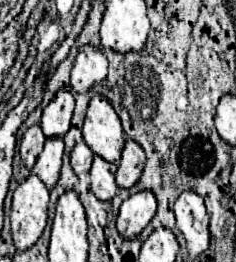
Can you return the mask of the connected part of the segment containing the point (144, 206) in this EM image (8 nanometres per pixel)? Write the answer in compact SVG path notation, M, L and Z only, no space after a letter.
M140 190L136 194L130 194L120 206L120 214L116 220L118 232L124 238L134 238L136 234L140 234L154 218L156 206L158 200L152 190Z

